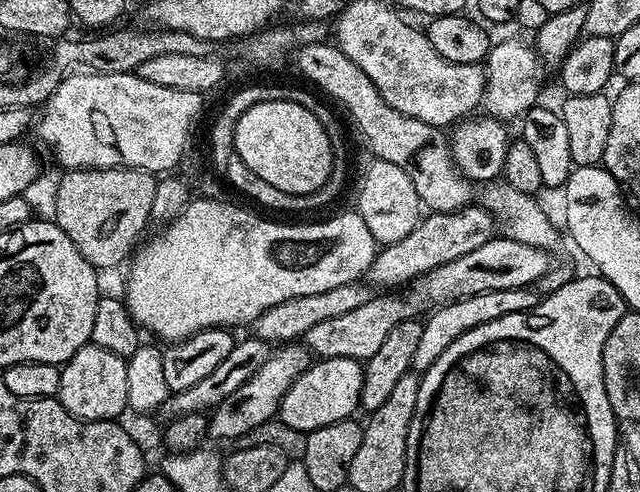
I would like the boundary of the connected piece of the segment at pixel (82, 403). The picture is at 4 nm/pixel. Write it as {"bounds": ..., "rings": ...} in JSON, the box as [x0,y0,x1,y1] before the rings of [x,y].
{"bounds":[57,344,128,422],"rings":[[[88,344],[73,352],[68,362],[62,363],[57,397],[73,416],[84,418],[86,422],[118,419],[118,414],[128,409],[128,396],[127,359],[109,352],[109,348]]]}

